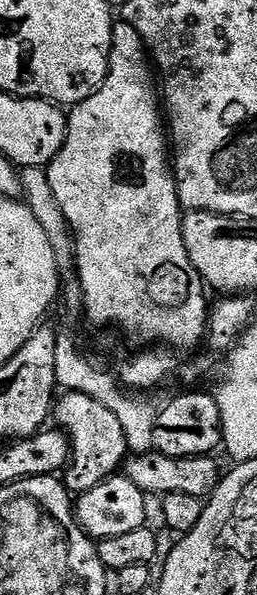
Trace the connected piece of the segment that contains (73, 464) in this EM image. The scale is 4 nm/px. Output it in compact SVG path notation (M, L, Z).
M74 388L62 393L55 402L56 425L69 437L69 465L63 471L63 481L73 496L91 492L103 480L114 477L131 454L115 412L106 408L100 397L92 398L89 394L80 394L79 390Z

